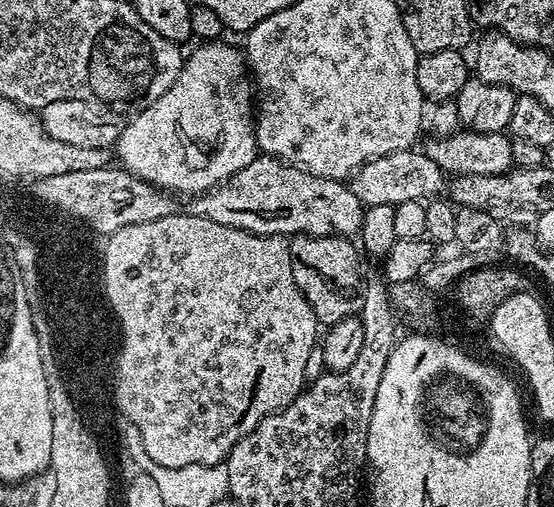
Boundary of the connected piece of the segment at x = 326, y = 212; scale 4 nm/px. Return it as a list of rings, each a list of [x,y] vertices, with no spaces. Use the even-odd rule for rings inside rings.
[[[257,155],[250,166],[242,166],[222,184],[209,192],[191,197],[187,215],[210,218],[222,226],[253,232],[259,236],[355,237],[364,218],[365,205],[352,193],[345,181],[315,176],[299,166],[284,163],[275,156]]]

